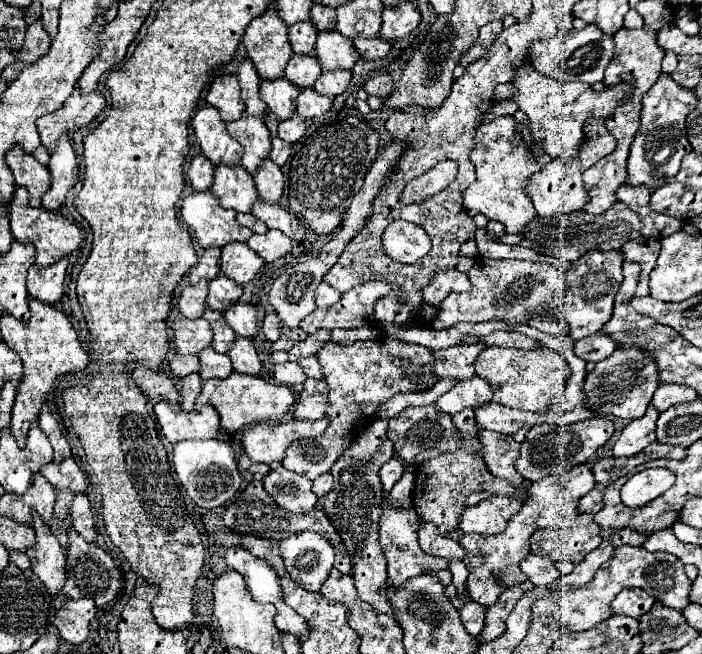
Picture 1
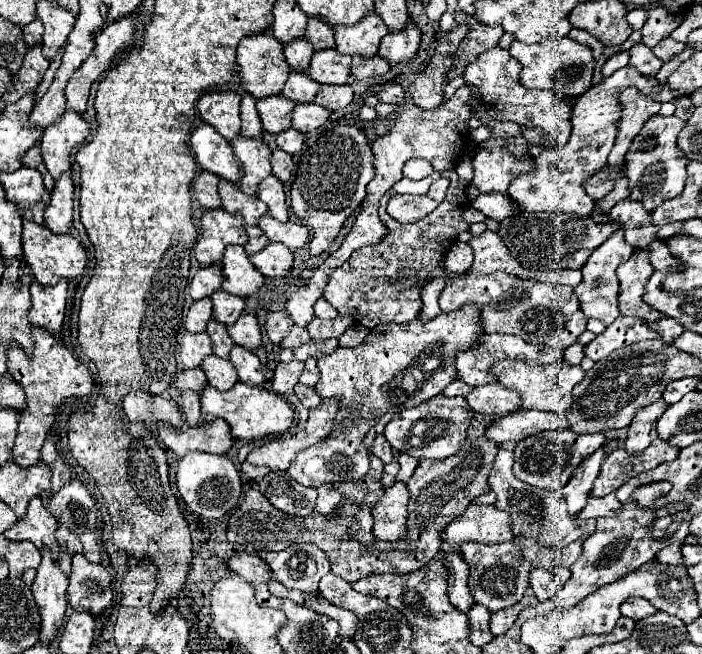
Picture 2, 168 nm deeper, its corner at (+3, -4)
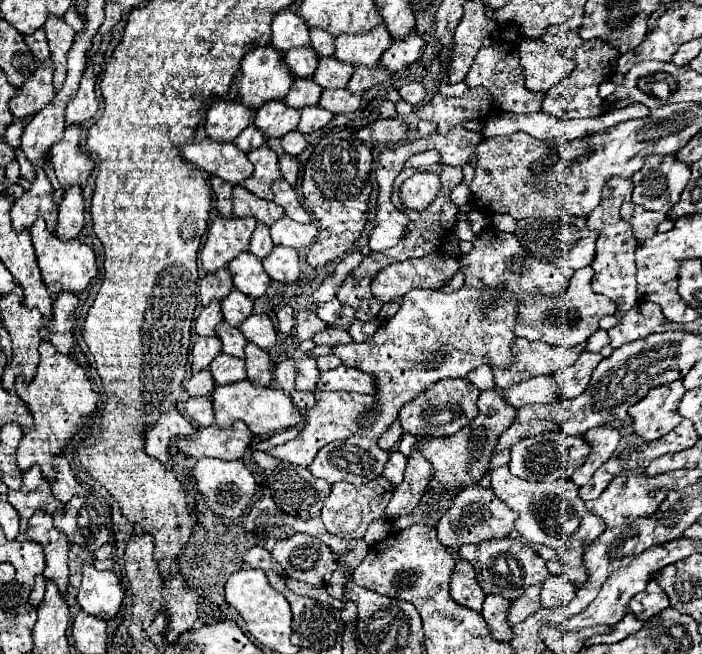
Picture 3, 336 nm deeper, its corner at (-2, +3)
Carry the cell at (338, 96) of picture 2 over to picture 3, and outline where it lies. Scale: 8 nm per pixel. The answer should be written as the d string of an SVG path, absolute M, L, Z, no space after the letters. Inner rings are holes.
M347 88L341 90L323 90L323 96L319 100L319 106L333 112L333 114L345 114L357 110L361 104L361 94L351 94Z

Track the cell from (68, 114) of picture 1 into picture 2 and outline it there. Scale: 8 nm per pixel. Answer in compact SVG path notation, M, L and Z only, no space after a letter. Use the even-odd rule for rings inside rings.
M64 111L56 123L50 123L44 129L40 149L48 173L58 179L64 171L70 169L70 151L74 145L82 143L90 135L90 123L78 111Z

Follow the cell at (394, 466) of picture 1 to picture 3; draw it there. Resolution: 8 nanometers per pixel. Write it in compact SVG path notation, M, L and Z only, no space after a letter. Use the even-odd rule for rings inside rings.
M399 450L391 452L391 458L389 458L389 462L387 462L385 470L383 470L383 476L385 476L393 486L397 486L397 484L403 480L405 464L407 464L407 458L405 458Z

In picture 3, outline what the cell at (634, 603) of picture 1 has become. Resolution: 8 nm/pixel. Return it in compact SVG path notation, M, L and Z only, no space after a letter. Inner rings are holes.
M655 580L649 582L645 592L633 596L631 600L631 612L635 614L637 620L649 620L651 616L665 610L667 606L669 606L669 598L665 596L665 592L659 588Z

